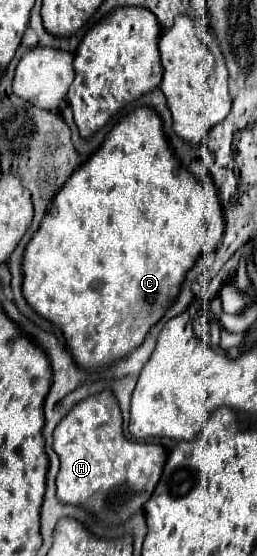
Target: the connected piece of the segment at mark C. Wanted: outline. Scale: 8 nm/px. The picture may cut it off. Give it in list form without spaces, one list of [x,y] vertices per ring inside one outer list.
[[[137,107],[109,131],[103,145],[55,195],[23,255],[23,297],[33,311],[63,331],[79,367],[105,369],[143,343],[149,329],[175,303],[185,273],[201,255],[217,249],[223,231],[215,185],[197,181],[171,153],[159,115],[151,107]]]

